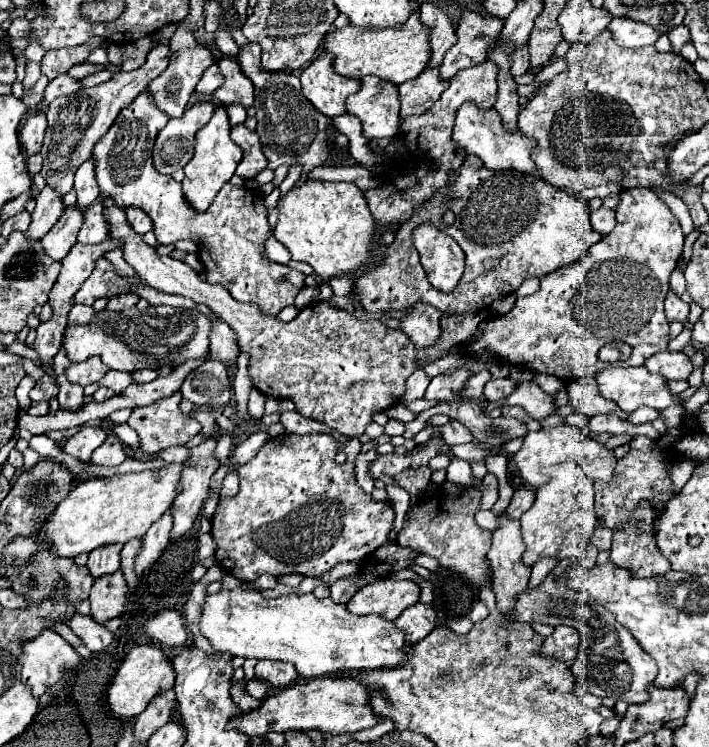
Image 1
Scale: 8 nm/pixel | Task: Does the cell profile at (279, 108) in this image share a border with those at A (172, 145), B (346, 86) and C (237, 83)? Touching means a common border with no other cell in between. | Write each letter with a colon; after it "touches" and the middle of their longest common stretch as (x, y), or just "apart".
A: apart
B: touches (309, 100)
C: touches (247, 78)

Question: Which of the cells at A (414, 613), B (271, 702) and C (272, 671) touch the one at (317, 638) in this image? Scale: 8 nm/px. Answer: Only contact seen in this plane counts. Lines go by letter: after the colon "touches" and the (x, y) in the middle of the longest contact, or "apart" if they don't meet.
A: touches (400, 631)
B: touches (322, 676)
C: touches (283, 661)

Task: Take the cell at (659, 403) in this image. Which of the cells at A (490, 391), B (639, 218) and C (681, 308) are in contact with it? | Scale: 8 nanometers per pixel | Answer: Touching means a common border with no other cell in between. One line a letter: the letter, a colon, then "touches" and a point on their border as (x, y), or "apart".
A: apart
B: touches (618, 366)
C: apart

